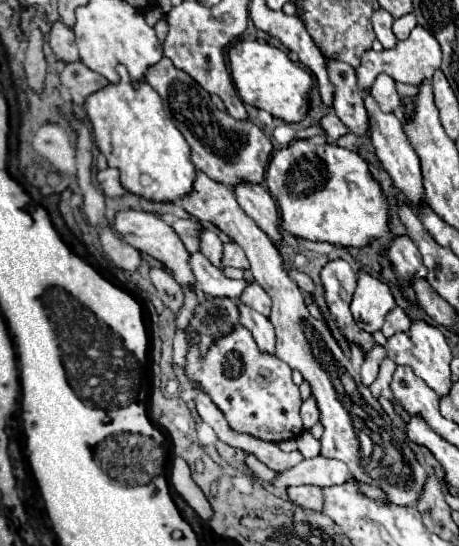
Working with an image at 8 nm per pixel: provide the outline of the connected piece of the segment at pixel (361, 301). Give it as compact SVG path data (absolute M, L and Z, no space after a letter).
M361 272L357 290L351 302L351 314L367 332L377 332L383 326L385 316L395 308L395 300L387 284Z

